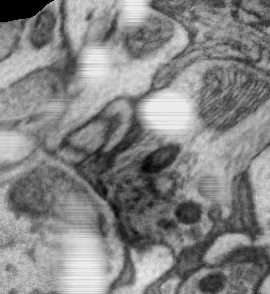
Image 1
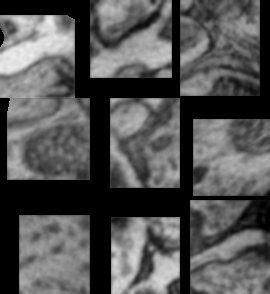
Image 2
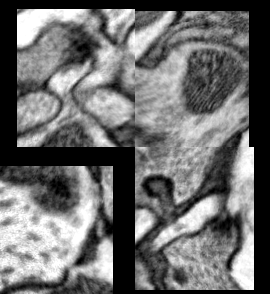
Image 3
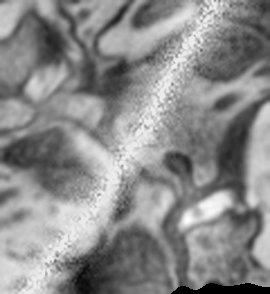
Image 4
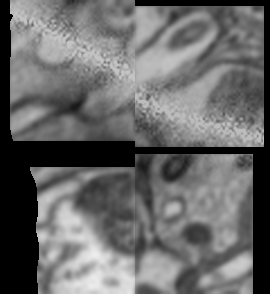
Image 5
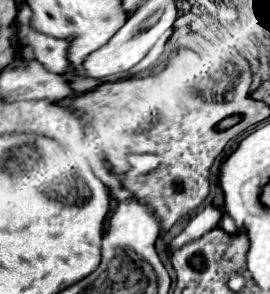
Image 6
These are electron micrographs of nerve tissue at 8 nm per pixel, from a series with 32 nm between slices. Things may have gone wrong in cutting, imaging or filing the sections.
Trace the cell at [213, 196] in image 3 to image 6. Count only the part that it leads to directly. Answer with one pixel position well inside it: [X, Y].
[206, 221]

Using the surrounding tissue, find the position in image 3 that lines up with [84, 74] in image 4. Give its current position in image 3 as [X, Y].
[110, 70]

